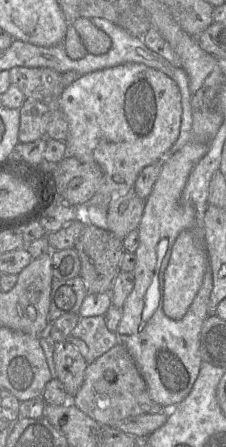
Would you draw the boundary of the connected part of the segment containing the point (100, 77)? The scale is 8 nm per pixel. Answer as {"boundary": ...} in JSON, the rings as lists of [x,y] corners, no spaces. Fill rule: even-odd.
{"boundary":[[[124,64],[82,75],[63,89],[58,107],[68,123],[67,155],[81,162],[95,162],[103,171],[101,185],[88,202],[106,209],[112,199],[134,190],[135,181],[143,168],[163,162],[164,154],[180,133],[182,107],[177,84],[164,73],[143,64]]]}

